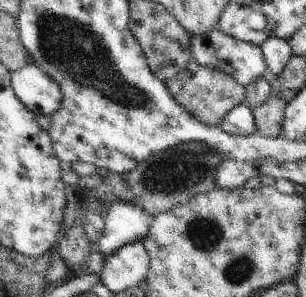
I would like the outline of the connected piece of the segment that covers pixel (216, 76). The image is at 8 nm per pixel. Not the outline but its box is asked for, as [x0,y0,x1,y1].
[165,58,246,126]

